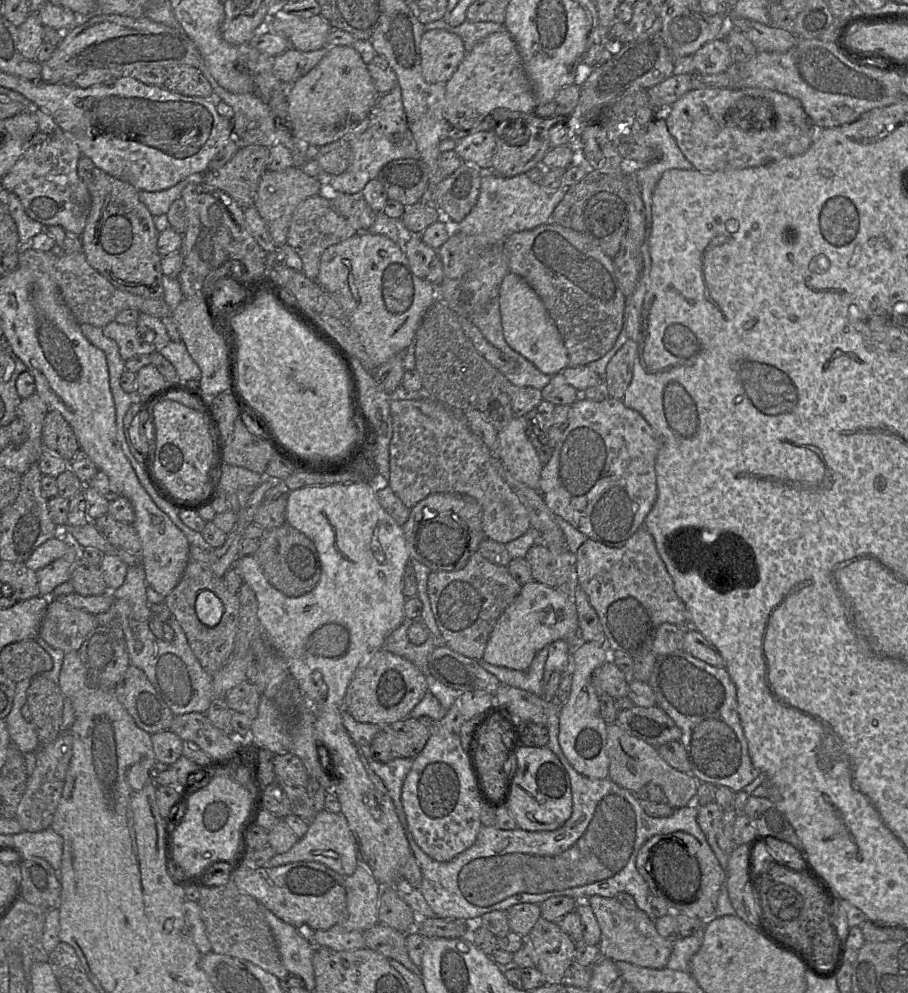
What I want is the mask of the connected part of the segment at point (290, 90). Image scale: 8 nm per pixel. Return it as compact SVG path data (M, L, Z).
M332 46L308 73L299 77L286 89L291 135L298 142L321 147L345 137L369 114L380 94L361 55L352 46Z

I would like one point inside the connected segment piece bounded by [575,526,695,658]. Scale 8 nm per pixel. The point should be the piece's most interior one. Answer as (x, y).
(629, 587)

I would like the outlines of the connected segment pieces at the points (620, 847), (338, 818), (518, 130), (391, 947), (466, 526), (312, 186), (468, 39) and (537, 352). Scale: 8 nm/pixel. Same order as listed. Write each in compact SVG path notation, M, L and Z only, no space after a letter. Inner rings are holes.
M344 708L341 710L341 719L368 766L388 790L422 873L419 891L436 917L478 922L487 912L506 911L518 903L541 904L554 896L570 896L575 900L588 900L594 895L616 898L618 893L626 892L654 922L657 917L651 912L648 903L649 887L636 868L641 846L654 835L683 831L710 849L710 842L697 821L698 806L695 803L674 809L668 817L650 817L642 809L635 793L620 787L608 777L594 779L580 774L564 753L560 753L570 778L572 793L572 814L561 827L547 831L526 831L521 828L502 830L496 826L481 825L475 842L468 849L450 861L435 861L414 841L407 827L401 801L403 781L411 769L413 759L398 758L386 763L374 760L371 743L385 725L358 722Z
M323 809L315 814L308 830L303 837L285 853L276 854L263 867L273 868L292 862L319 862L343 877L354 873L357 864L357 848L355 839L342 813L332 813Z
M522 113L521 117L508 119L497 124L493 135L496 147L492 158L492 172L502 177L513 177L527 173L536 167L550 150L549 130L538 128L536 123L528 119L529 113Z
M379 922L364 932L364 947L380 953L387 959L398 961L409 971L420 976L420 969L408 956L405 936L406 934Z
M434 493L410 509L409 518L402 526L410 559L434 571L457 571L467 564L485 534L482 528L483 511L473 497L458 493Z
M292 166L280 172L266 170L262 174L254 206L265 221L269 235L277 248L287 244L288 228L296 208L307 198L318 195L321 189L322 180L318 173L306 168Z
M440 19L424 25L424 28L425 30L444 29L457 34L462 39L466 53L468 53L480 40L505 29L505 26L495 22L478 22L467 19L460 25L451 26L444 19Z
M509 272L499 289L503 334L507 344L524 356L539 371L555 375L568 367L568 354L561 334L543 301L521 276Z

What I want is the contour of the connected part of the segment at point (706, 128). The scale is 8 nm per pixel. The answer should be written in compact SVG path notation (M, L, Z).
M761 88L690 90L670 106L666 124L684 156L701 172L759 167L804 154L819 130L799 100Z

